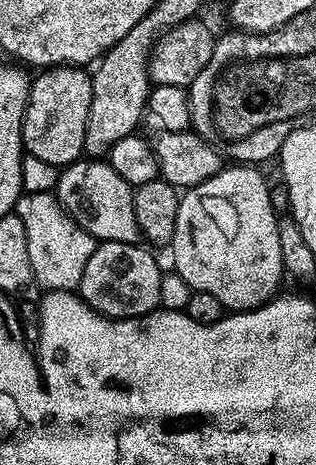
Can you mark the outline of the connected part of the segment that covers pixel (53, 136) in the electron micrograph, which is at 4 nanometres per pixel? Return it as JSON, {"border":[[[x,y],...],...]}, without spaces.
{"border":[[[51,67],[37,78],[32,78],[29,86],[29,99],[25,102],[25,114],[21,120],[21,144],[24,152],[36,159],[56,167],[73,164],[85,153],[87,121],[91,115],[92,76],[81,67]]]}

